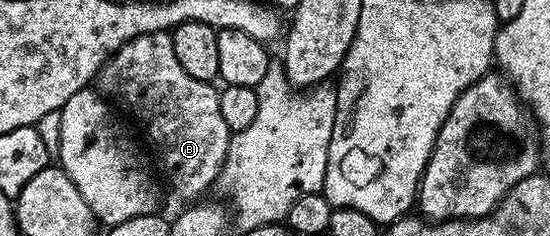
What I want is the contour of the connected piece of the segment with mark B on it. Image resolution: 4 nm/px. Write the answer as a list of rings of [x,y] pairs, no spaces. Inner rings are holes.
[[[171,32],[143,33],[133,41],[127,41],[104,62],[98,74],[99,81],[99,92],[105,98],[117,97],[140,120],[145,135],[152,140],[152,145],[160,156],[160,165],[164,168],[173,191],[180,197],[192,197],[188,199],[203,198],[207,194],[204,192],[215,186],[220,168],[224,166],[230,130],[222,119],[222,110],[218,108],[220,95],[217,86],[194,79],[194,75],[186,75],[182,63],[178,63],[178,55],[174,55]]]

